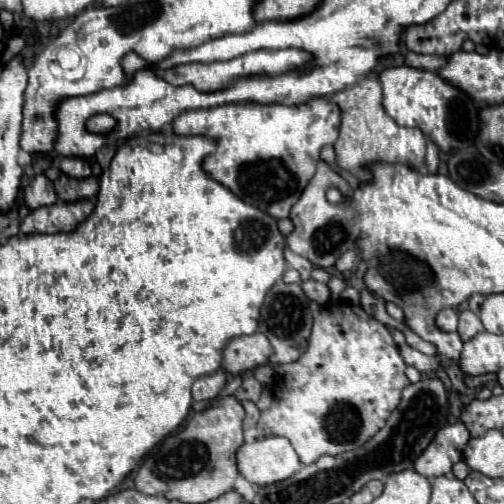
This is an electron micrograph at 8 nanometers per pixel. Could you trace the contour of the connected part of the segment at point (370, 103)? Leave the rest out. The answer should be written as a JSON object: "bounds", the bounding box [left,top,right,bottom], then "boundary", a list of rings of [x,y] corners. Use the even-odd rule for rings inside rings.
{"bounds":[331,77,425,183],"boundary":[[[365,77],[353,87],[347,87],[331,97],[343,115],[341,115],[341,133],[335,143],[337,165],[349,173],[353,173],[361,183],[369,181],[369,167],[373,163],[403,163],[411,165],[411,169],[419,169],[425,165],[425,135],[415,127],[407,129],[397,125],[381,105],[381,83],[373,77]]]}

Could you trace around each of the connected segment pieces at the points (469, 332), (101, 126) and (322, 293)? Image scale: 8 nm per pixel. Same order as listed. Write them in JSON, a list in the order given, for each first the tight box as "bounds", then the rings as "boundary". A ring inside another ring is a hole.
[{"bounds":[459,311,483,341],"boundary":[[[463,311],[461,315],[459,315],[459,337],[461,337],[461,341],[467,341],[467,339],[471,339],[471,337],[475,337],[477,333],[481,333],[483,331],[483,323],[481,323],[481,319],[473,313],[473,311]]]},{"bounds":[87,115,117,135],"boundary":[[[93,115],[87,119],[87,131],[97,135],[107,135],[115,129],[117,121],[113,121],[111,115]]]},{"bounds":[301,279,331,305],"boundary":[[[313,279],[305,281],[301,287],[303,287],[303,291],[305,291],[305,295],[307,295],[309,299],[313,299],[313,301],[317,301],[317,303],[321,303],[321,305],[327,303],[329,297],[331,297],[329,287],[323,285],[323,283],[317,283],[317,281],[313,281]]]}]

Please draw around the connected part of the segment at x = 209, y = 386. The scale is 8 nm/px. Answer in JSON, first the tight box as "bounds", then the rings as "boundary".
{"bounds":[193,371,225,401],"boundary":[[[223,371],[207,375],[207,377],[199,377],[193,385],[193,399],[195,401],[207,401],[207,399],[215,399],[219,395],[219,391],[225,387],[225,375]]]}

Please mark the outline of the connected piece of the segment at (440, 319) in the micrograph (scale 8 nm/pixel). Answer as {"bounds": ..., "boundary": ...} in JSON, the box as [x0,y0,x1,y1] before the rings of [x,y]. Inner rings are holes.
{"bounds":[437,309,457,331],"boundary":[[[443,309],[439,315],[437,315],[437,325],[441,331],[457,331],[457,313],[455,309]]]}

